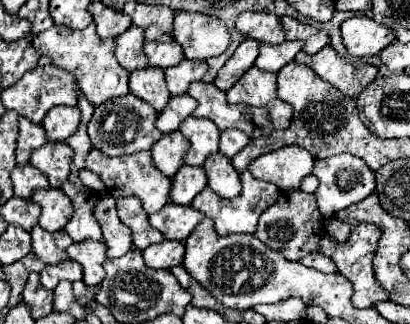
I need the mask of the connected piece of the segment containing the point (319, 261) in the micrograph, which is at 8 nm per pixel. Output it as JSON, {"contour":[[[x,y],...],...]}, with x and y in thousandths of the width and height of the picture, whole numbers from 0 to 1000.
{"contour":[[[749,784],[739,802],[734,802],[744,821],[763,821],[768,833],[778,840],[793,840],[793,846],[807,846],[807,840],[822,840],[822,821],[807,809],[807,796],[798,796],[793,784]]]}

